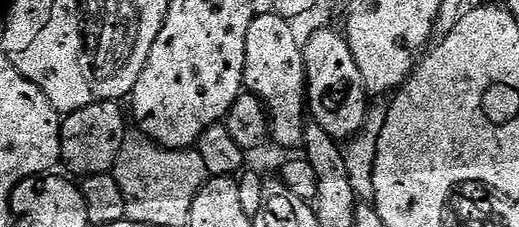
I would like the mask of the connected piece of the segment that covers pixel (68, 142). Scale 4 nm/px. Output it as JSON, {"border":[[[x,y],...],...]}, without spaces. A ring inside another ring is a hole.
{"border":[[[99,101],[90,107],[82,107],[78,111],[67,114],[60,123],[60,159],[72,173],[80,173],[81,178],[93,177],[99,173],[109,172],[115,166],[118,155],[126,144],[124,133],[124,113],[115,101]]]}

